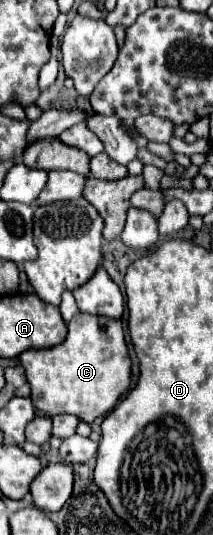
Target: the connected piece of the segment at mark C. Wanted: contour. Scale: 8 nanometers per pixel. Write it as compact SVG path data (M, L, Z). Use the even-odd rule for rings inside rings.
M76 313L68 323L68 335L60 345L48 349L26 349L20 355L26 377L32 389L30 399L36 409L48 417L70 413L86 423L106 415L114 409L118 399L130 387L128 347L122 333L122 323L112 317L96 317L90 313Z

